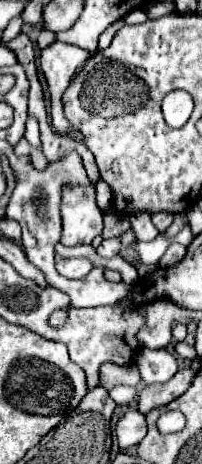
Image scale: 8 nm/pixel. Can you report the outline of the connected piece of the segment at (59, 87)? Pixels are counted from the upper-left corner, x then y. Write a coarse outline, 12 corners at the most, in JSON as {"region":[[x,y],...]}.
{"region":[[59,43],[39,63],[51,93],[53,127],[77,143],[83,135],[65,119],[61,95],[87,59],[85,49]]}

